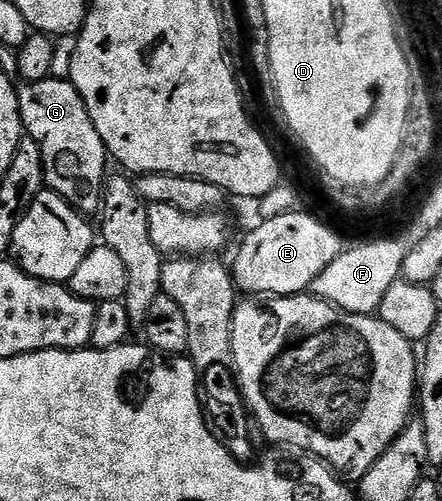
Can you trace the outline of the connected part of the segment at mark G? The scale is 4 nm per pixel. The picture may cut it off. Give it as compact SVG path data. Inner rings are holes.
M49 76L42 81L23 84L18 89L18 106L25 136L31 137L42 152L46 185L59 193L79 213L97 214L102 207L102 188L105 187L108 176L106 170L108 154L106 144L100 139L100 131L96 131L96 123L92 123L92 115L88 115L88 107L84 107L84 99L80 91L76 91L76 87L68 79Z

